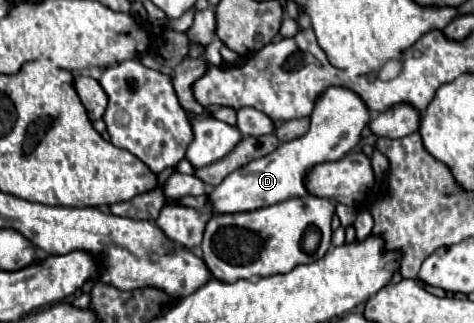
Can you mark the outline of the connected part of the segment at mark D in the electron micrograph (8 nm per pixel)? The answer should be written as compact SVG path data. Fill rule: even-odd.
M343 86L327 88L317 96L313 104L313 112L309 116L311 128L305 136L285 142L269 156L257 158L245 168L239 168L237 172L229 174L219 186L205 194L207 206L211 208L211 212L233 214L251 212L287 198L305 196L305 172L309 172L313 164L341 160L347 152L351 152L361 142L361 130L367 126L369 118L369 110L359 94Z

